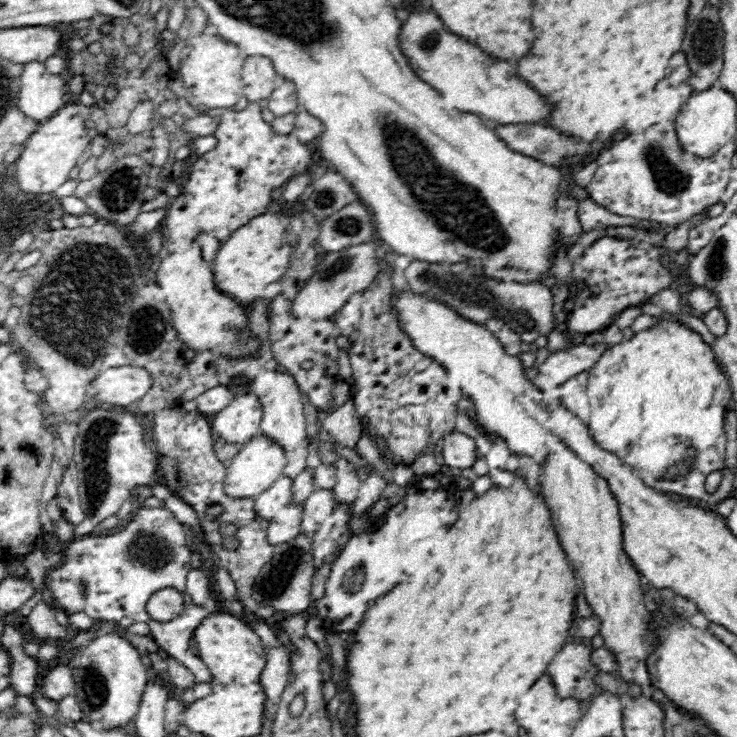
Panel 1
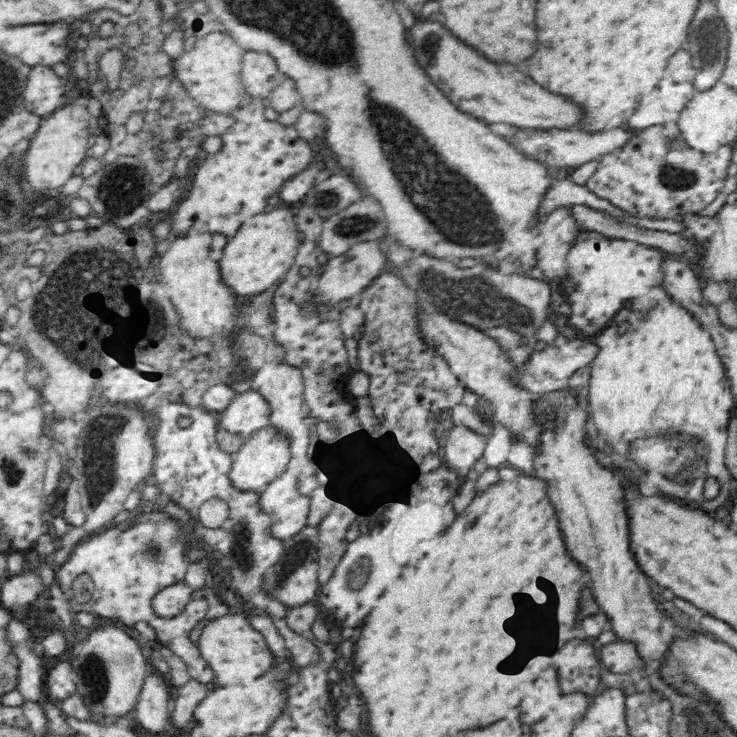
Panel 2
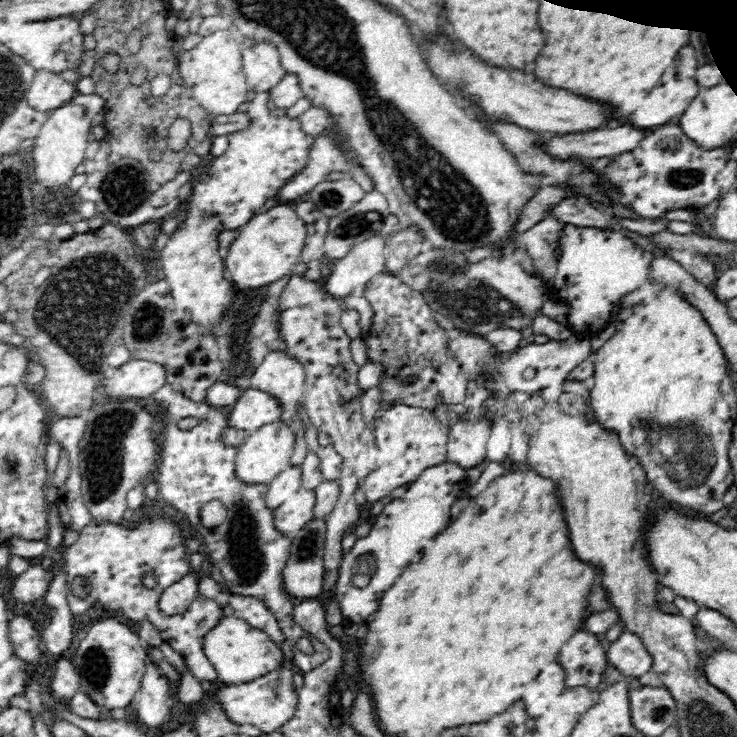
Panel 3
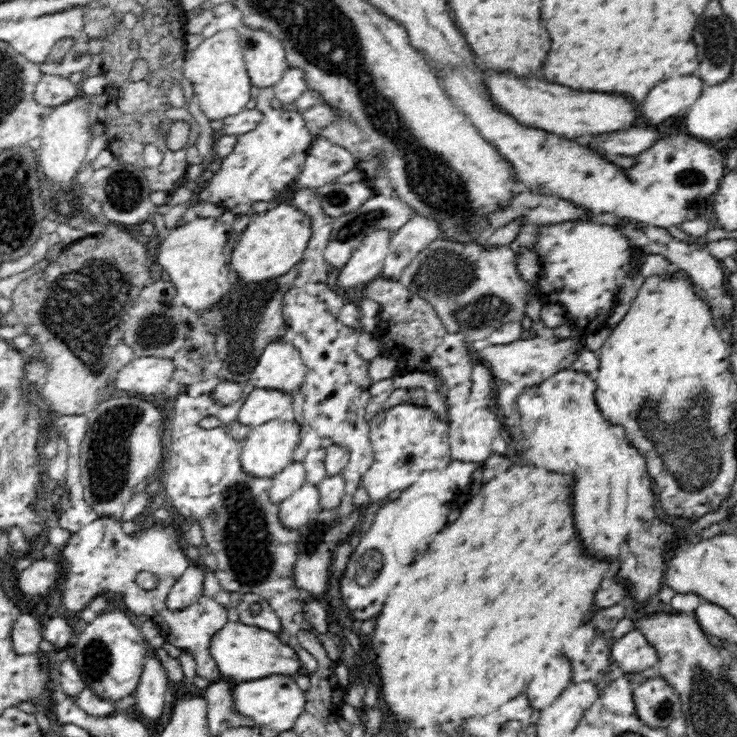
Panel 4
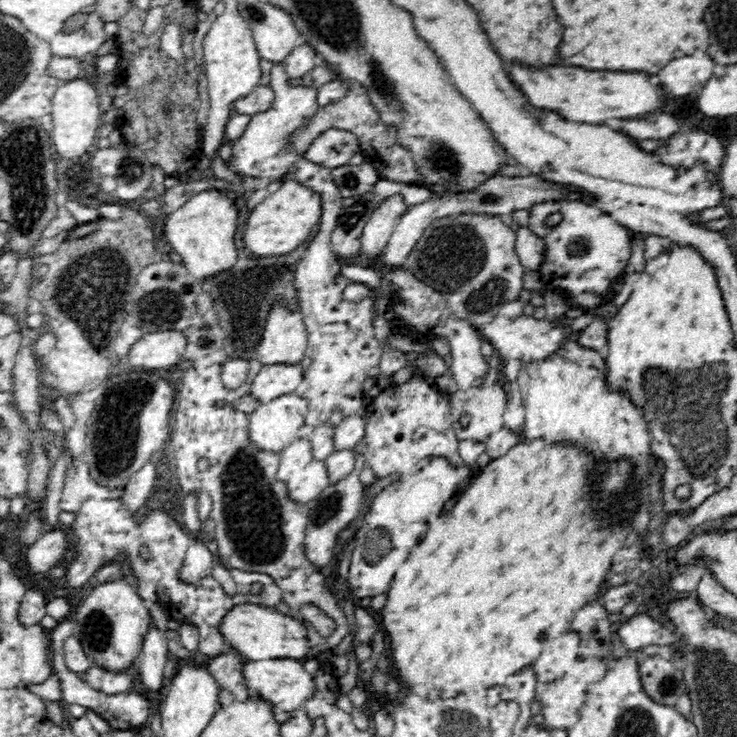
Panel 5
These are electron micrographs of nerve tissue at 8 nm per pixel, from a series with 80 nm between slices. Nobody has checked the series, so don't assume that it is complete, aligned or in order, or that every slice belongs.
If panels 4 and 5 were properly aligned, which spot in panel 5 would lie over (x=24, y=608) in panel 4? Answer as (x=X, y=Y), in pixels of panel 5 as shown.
(x=26, y=586)

